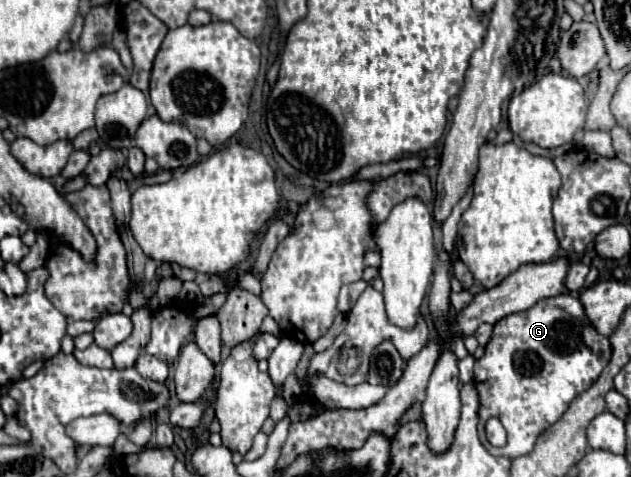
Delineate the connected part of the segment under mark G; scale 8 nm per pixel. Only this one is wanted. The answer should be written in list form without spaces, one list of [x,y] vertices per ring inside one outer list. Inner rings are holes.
[[[565,293],[549,299],[537,301],[531,309],[521,313],[511,313],[495,323],[493,335],[485,347],[485,355],[475,361],[475,379],[473,385],[479,393],[479,439],[483,447],[497,457],[521,457],[533,451],[539,435],[551,427],[569,407],[575,395],[589,389],[595,379],[601,375],[605,365],[611,359],[611,343],[607,337],[601,337],[591,325],[583,311],[583,305],[577,297]],[[489,417],[497,417],[505,431],[507,443],[503,447],[491,447],[485,439],[485,421]]]

